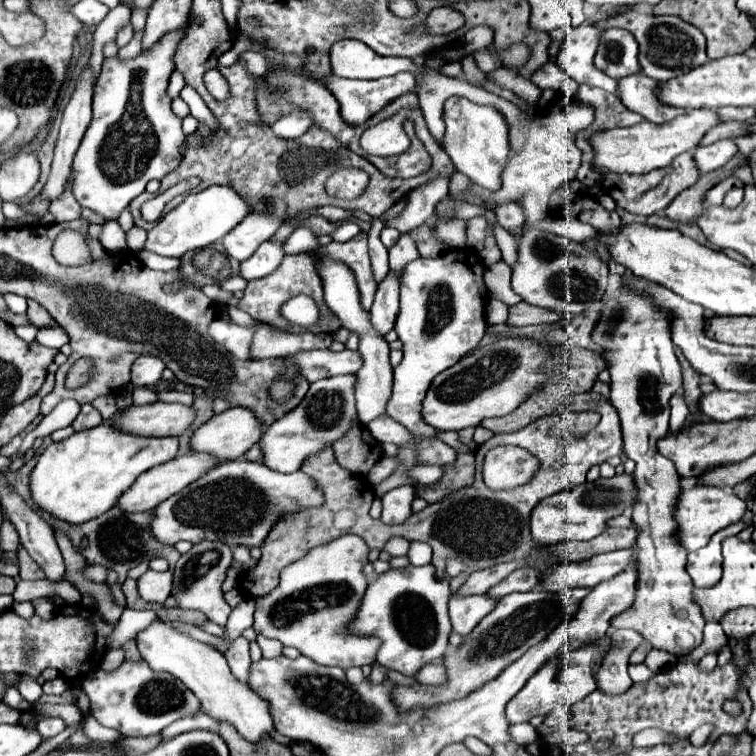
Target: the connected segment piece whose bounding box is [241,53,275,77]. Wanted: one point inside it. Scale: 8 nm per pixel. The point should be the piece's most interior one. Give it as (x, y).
(256, 62)

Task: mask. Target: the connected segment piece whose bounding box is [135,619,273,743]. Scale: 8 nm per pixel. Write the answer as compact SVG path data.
M155 619L147 629L139 631L135 641L141 657L149 663L149 667L153 671L165 671L181 679L187 685L187 689L191 689L201 699L201 705L205 707L203 711L207 715L211 715L217 721L233 723L233 727L251 743L257 743L261 735L271 733L273 719L269 715L267 701L263 701L253 689L245 687L241 681L233 677L223 653L219 653L207 643L195 641L187 633L179 633L175 627L159 619Z

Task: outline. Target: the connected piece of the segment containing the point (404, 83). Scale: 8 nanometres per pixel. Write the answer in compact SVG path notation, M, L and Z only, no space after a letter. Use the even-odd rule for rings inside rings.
M409 72L397 73L393 77L383 77L383 79L377 79L377 81L355 81L355 79L341 79L341 77L331 77L331 75L325 75L319 79L321 85L325 85L333 95L335 99L339 101L341 105L341 117L347 121L347 123L353 123L353 125L359 125L363 121L367 121L371 115L375 115L381 107L385 107L389 101L393 101L397 95L403 95L407 91L413 91L415 89L415 81L413 81L413 75Z

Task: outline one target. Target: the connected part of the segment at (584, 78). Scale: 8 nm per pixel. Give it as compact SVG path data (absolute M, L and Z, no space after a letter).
M615 7L615 9L605 9L595 13L593 17L585 19L585 23L581 23L579 27L575 27L563 47L561 53L557 57L557 63L567 71L567 75L571 79L575 79L575 83L587 83L591 87L601 87L613 95L617 95L617 81L607 77L603 71L599 71L593 65L593 57L597 53L599 47L599 39L603 35L603 27L599 27L601 21L617 15L617 13L625 13L633 7Z

